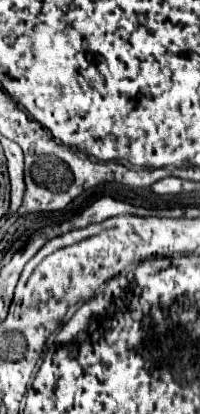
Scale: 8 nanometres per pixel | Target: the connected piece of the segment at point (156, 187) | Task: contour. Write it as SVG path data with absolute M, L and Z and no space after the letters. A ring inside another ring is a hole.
M166 177L166 179L156 181L150 189L152 189L154 193L158 193L158 195L176 195L176 193L182 193L182 191L184 191L184 179Z

